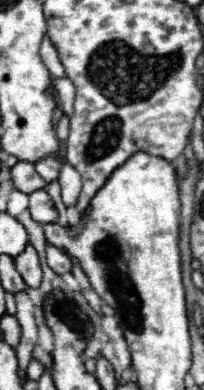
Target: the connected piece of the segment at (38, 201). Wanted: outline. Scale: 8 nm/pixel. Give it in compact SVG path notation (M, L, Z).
M37 190L37 192L29 194L29 212L31 212L31 218L39 224L57 222L57 216L59 216L53 200L49 198L49 194L45 190Z

